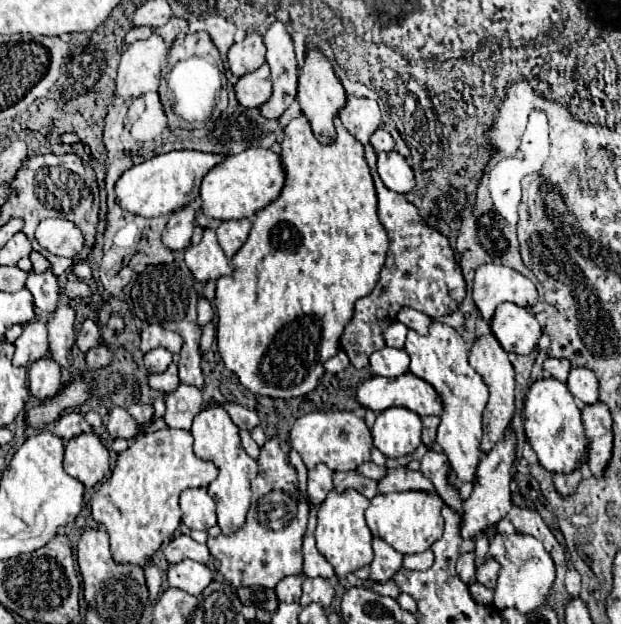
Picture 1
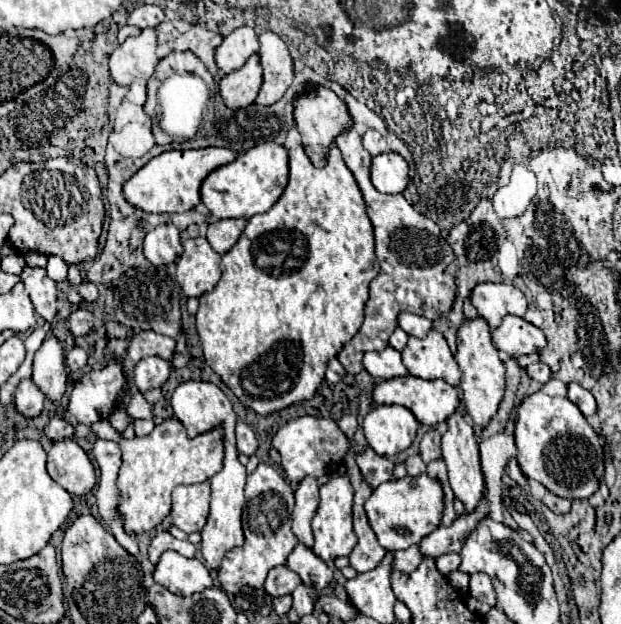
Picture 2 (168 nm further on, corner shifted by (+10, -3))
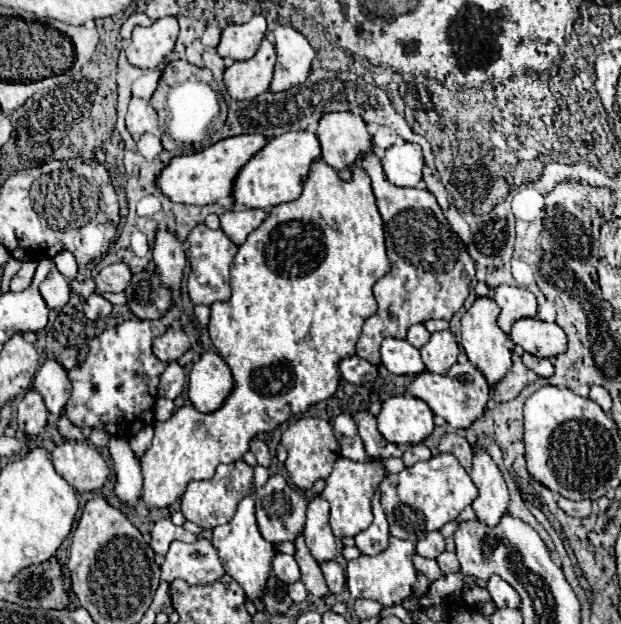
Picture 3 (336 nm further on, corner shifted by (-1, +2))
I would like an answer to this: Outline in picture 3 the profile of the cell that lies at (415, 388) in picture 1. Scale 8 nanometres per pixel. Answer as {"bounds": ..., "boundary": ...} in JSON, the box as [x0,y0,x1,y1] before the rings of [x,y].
{"bounds":[408,361,490,429],"boundary":[[[470,361],[468,363],[456,363],[448,369],[446,375],[434,375],[434,373],[420,373],[410,385],[408,393],[426,401],[434,415],[442,417],[448,425],[454,429],[468,429],[476,419],[482,417],[486,411],[486,403],[490,399],[490,385],[482,371],[478,371]]]}

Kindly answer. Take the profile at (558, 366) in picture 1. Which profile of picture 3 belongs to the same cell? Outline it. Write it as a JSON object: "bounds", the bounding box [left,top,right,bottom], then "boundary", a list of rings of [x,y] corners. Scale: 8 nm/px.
{"bounds":[522,353,554,377],"boundary":[[[522,353],[522,363],[526,365],[526,369],[534,371],[540,377],[550,377],[554,373],[554,367],[552,367],[552,363],[548,359],[538,359],[538,357],[530,355],[530,353]]]}

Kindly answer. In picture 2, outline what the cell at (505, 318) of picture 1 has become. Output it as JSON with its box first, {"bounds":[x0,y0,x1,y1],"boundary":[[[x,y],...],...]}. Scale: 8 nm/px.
{"bounds":[493,314,545,358],"boundary":[[[507,314],[499,328],[493,330],[493,344],[497,350],[507,352],[513,358],[539,352],[545,346],[545,334],[519,316]]]}

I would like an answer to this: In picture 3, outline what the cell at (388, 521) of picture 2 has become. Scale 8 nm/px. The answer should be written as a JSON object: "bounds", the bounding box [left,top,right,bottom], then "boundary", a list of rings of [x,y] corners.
{"bounds":[378,453,478,541],"boundary":[[[438,453],[396,475],[386,475],[378,489],[390,533],[410,541],[420,541],[430,531],[438,531],[448,521],[454,521],[478,497],[476,485],[452,453]]]}

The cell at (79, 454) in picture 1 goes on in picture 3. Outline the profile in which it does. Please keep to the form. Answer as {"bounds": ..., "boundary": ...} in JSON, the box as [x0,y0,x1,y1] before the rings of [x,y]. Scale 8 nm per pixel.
{"bounds":[50,441,110,493],"boundary":[[[64,441],[50,455],[56,473],[62,475],[78,493],[100,489],[110,475],[106,461],[90,443]]]}

